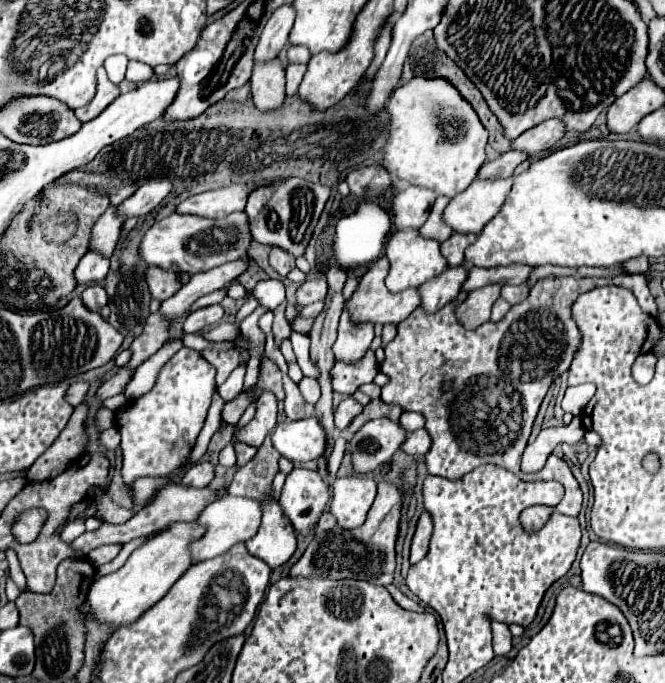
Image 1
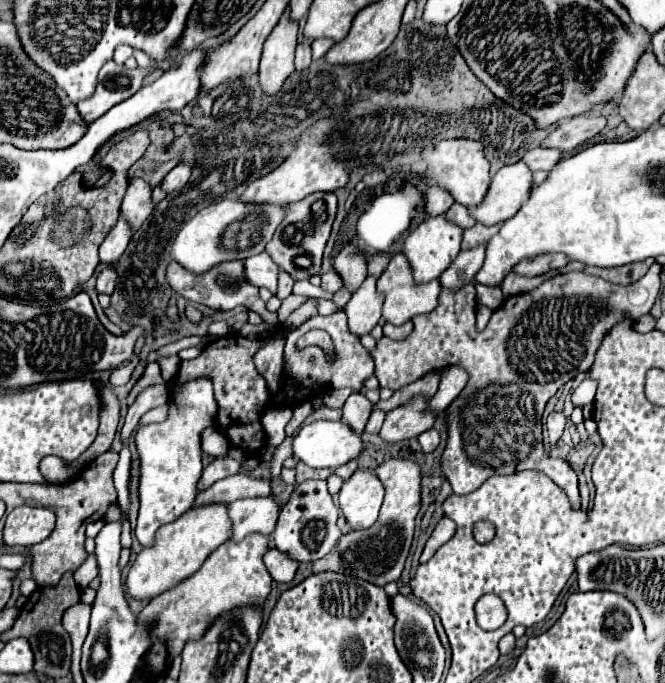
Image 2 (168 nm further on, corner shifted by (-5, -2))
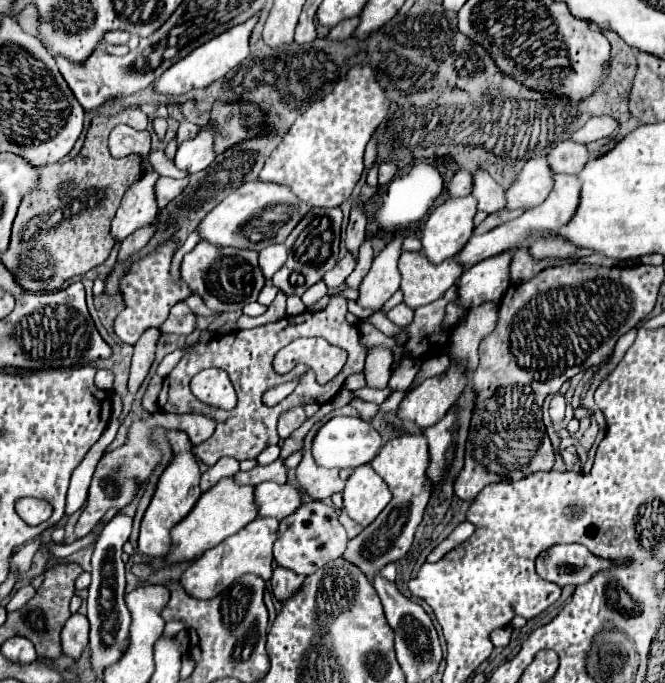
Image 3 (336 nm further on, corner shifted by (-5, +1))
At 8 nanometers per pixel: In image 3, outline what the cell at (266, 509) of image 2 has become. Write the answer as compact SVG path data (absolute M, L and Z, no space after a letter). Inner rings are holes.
M262 482L256 486L256 504L260 508L260 516L284 520L302 506L302 494L292 484Z

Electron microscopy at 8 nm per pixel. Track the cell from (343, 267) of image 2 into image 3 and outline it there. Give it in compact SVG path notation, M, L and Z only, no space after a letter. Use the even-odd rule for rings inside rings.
M362 204L352 206L350 222L346 228L346 248L348 252L354 252L354 256L358 256L358 248L366 238L366 224L368 224L368 218Z

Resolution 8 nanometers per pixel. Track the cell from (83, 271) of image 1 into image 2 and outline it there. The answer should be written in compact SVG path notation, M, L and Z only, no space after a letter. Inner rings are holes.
M120 217L120 223L114 225L114 229L108 233L108 237L104 239L104 243L100 245L100 263L102 265L112 265L120 259L120 255L124 253L128 241L132 237L132 231L130 227L126 225L126 221Z

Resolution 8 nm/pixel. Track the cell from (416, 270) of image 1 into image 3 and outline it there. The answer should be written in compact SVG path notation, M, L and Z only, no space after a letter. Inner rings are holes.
M474 196L448 198L444 204L440 204L424 224L422 252L426 258L434 264L446 258L454 258L472 236L474 214Z

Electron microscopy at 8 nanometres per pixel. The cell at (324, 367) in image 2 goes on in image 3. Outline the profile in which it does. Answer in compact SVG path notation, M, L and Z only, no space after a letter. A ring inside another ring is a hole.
M332 296L328 302L328 306L320 312L304 312L298 316L286 316L274 324L266 324L260 328L252 328L252 330L238 330L238 332L230 332L224 336L214 336L208 342L200 342L194 344L176 364L174 370L168 374L168 378L164 380L164 390L160 392L158 398L158 408L166 414L184 414L184 412L206 412L210 416L214 416L218 420L218 428L214 432L214 438L208 438L206 442L194 446L192 454L202 460L206 466L212 466L216 460L224 458L224 456L232 456L236 460L248 460L248 458L256 458L266 446L270 444L278 444L278 432L276 432L276 422L278 416L290 406L306 406L306 404L324 404L330 398L334 398L344 380L354 374L354 372L362 372L364 370L364 360L366 360L366 348L360 344L358 340L358 326L350 324L346 320L348 314L348 306L346 306L346 298L344 296ZM302 336L322 336L326 340L332 340L336 346L344 348L348 352L348 362L342 368L342 372L330 382L320 386L316 382L315 374L312 370L308 369L298 378L298 386L296 390L282 400L280 404L268 408L262 404L262 394L268 388L274 388L278 384L288 382L290 378L294 378L294 374L276 374L272 370L272 360L276 356L276 352L294 342L296 338ZM204 368L220 368L228 374L236 394L238 394L238 406L234 410L222 410L222 408L214 408L214 406L202 406L202 402L192 394L190 390L190 380L192 376L196 376L200 370ZM312 380L312 382L310 382Z

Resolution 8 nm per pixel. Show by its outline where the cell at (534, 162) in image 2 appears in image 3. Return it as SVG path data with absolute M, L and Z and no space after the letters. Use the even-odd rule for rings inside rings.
M566 140L566 142L556 144L550 150L548 158L550 158L550 166L554 168L554 172L580 172L586 166L590 154L584 144Z

